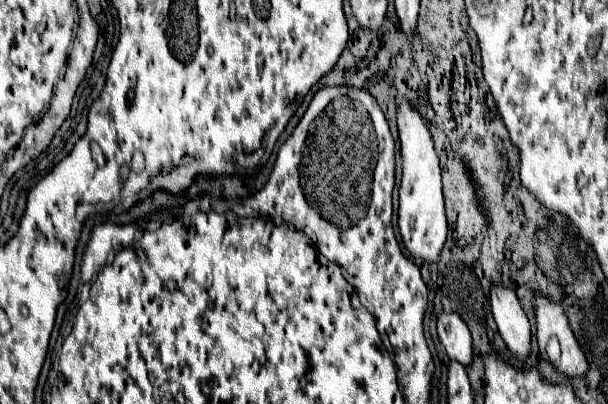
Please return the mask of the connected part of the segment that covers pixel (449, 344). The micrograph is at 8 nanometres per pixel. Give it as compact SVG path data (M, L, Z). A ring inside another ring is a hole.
M443 311L437 315L437 335L451 359L457 359L461 365L469 365L473 339L465 321L457 313Z

